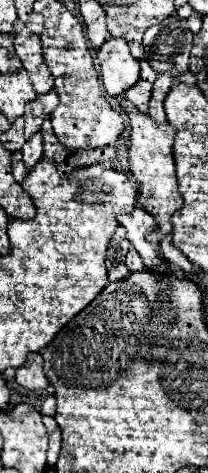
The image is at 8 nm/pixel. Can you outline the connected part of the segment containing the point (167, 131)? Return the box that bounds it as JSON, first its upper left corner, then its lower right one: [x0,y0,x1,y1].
[121,99,183,249]

